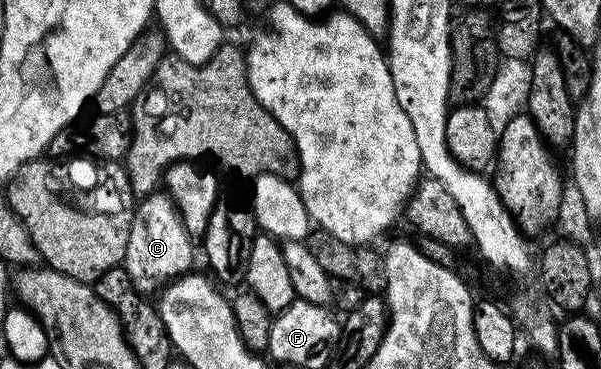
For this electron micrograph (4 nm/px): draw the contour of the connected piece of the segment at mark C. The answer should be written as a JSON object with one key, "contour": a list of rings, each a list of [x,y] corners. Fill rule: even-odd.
{"contour":[[[147,197],[141,198],[130,224],[124,268],[138,292],[150,295],[153,289],[161,290],[169,278],[181,276],[193,268],[192,245],[193,240],[184,231],[182,219],[171,200],[149,201]]]}

